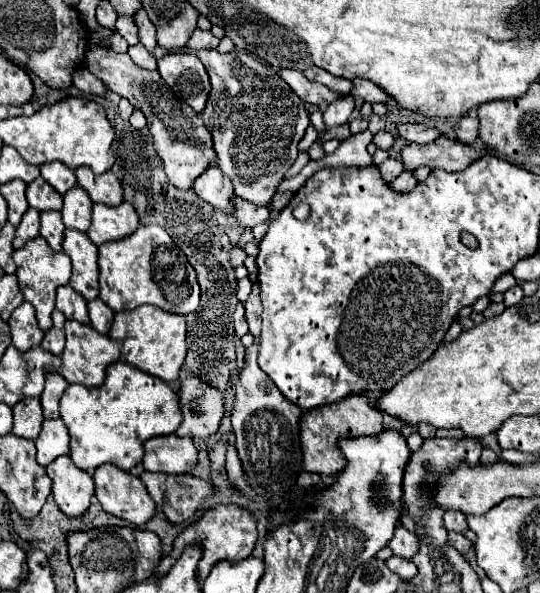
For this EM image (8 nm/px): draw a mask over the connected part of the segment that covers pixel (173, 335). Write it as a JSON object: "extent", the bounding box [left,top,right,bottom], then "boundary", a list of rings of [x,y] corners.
{"extent":[108,306,186,382],"boundary":[[[138,306],[134,310],[118,312],[108,332],[112,340],[122,340],[122,354],[128,364],[152,374],[164,382],[174,382],[186,358],[186,318],[180,314],[164,312],[156,306]]]}

